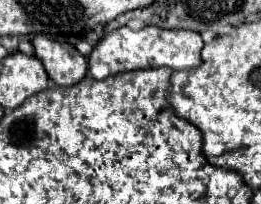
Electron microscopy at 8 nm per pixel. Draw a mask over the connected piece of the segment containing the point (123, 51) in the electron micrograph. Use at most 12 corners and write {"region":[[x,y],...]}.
{"region":[[187,29],[103,35],[89,75],[201,67],[203,39]]}

